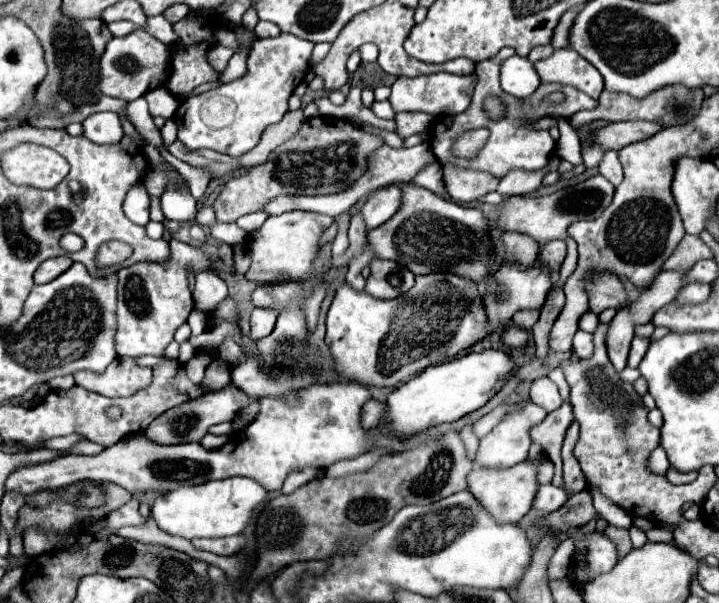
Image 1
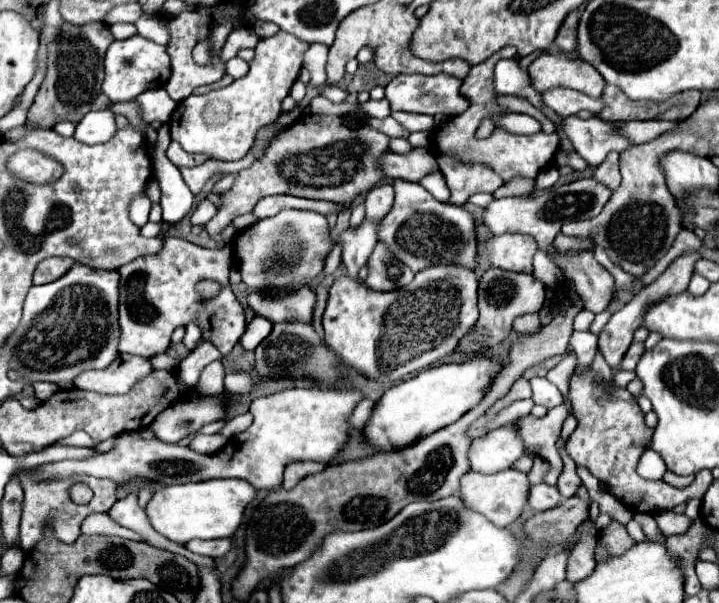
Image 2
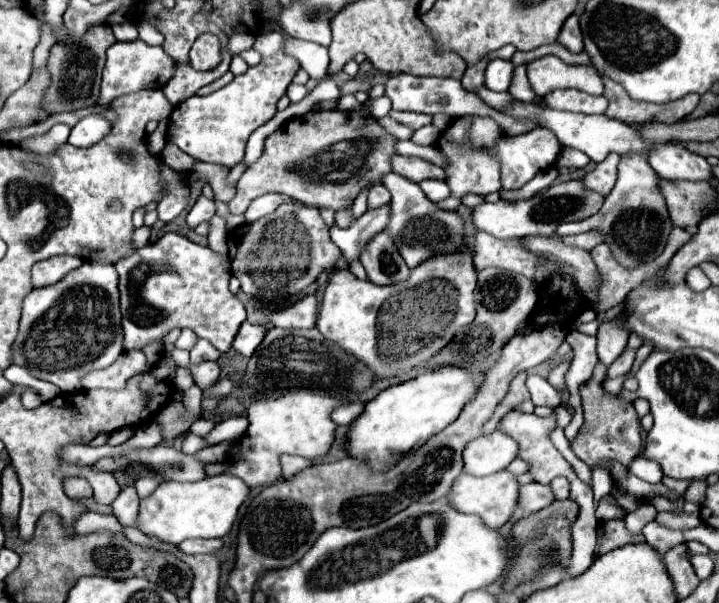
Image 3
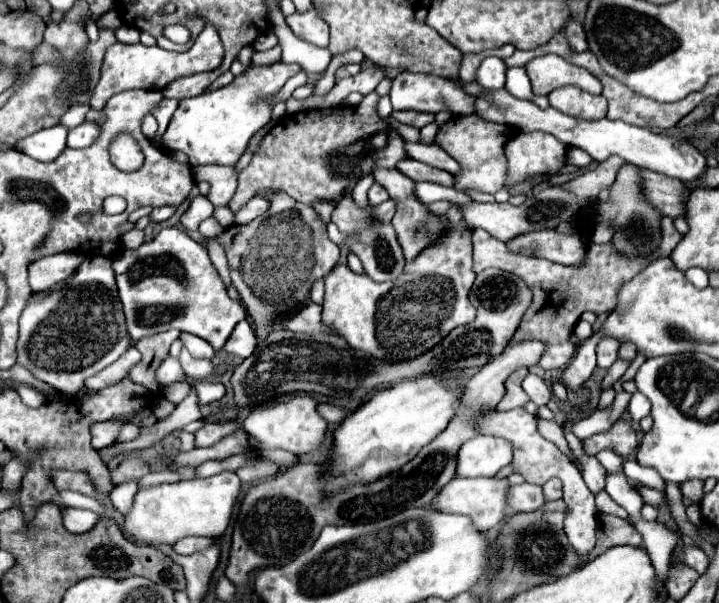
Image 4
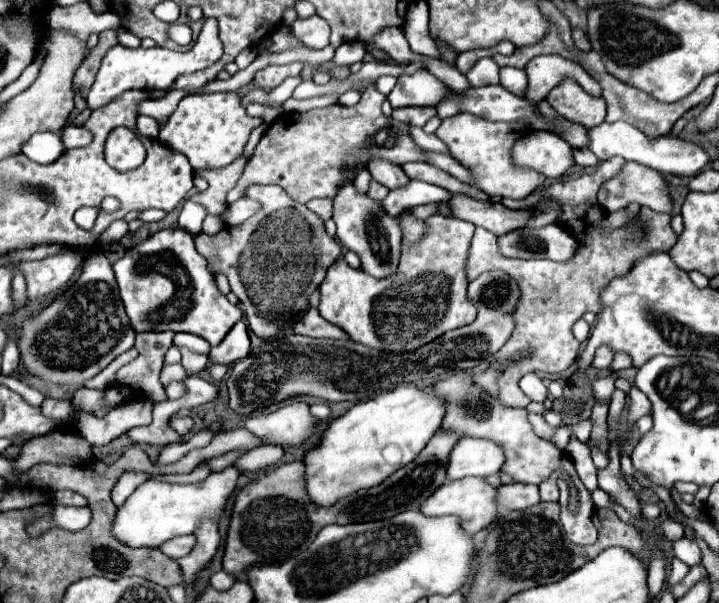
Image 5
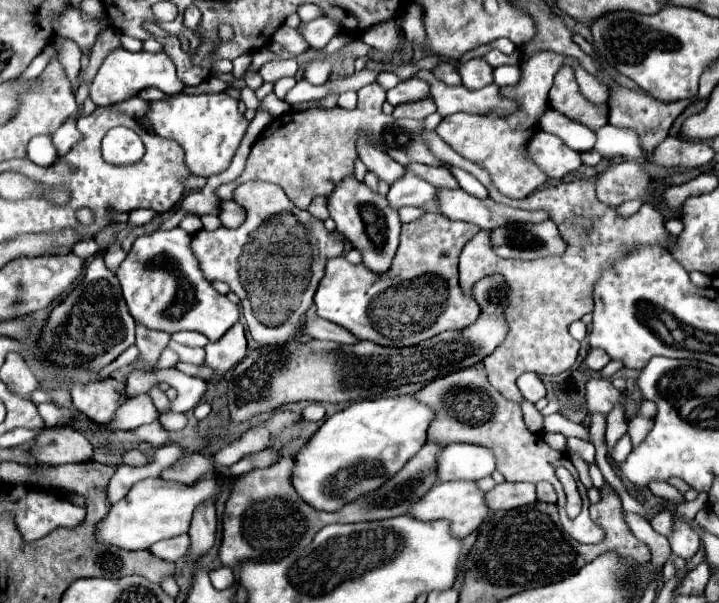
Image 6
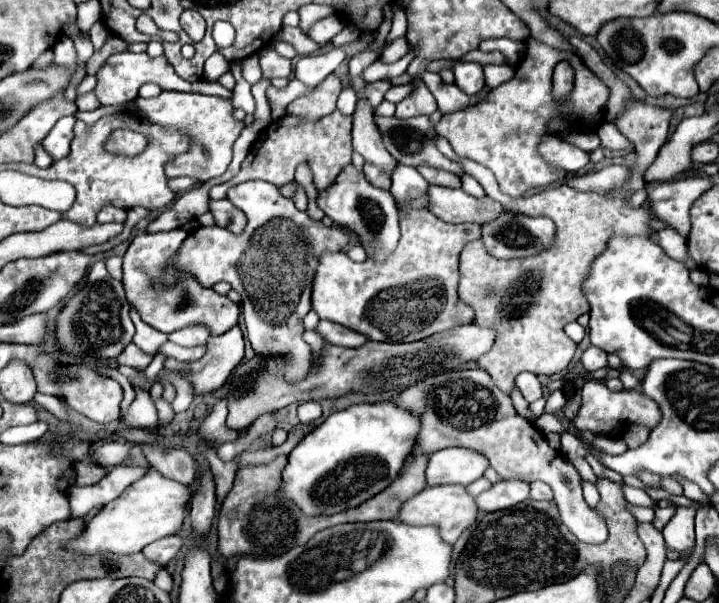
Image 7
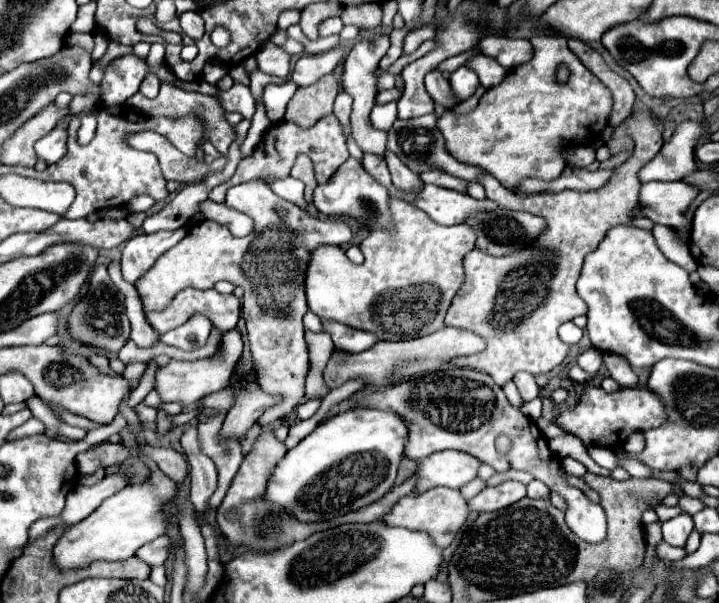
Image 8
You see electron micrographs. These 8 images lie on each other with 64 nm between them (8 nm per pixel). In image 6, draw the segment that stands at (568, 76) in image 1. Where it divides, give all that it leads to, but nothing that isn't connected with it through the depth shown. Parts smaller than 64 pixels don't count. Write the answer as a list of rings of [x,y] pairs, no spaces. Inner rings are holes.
[[[540,52],[534,54],[528,62],[524,62],[522,66],[522,78],[516,86],[506,86],[502,88],[504,96],[516,98],[520,104],[520,110],[508,118],[496,118],[494,114],[490,116],[476,116],[476,114],[452,114],[446,116],[438,128],[436,134],[452,146],[454,152],[458,152],[462,158],[478,164],[480,168],[484,168],[490,174],[492,186],[502,192],[508,198],[524,198],[528,194],[532,194],[534,190],[542,188],[548,182],[548,176],[538,168],[532,166],[532,162],[528,162],[528,158],[524,158],[524,146],[528,144],[528,138],[532,138],[532,134],[536,134],[538,130],[538,120],[544,114],[544,110],[548,108],[548,92],[552,88],[554,82],[554,74],[562,68],[562,66],[570,66],[574,68],[576,74],[576,82],[580,86],[580,92],[596,104],[606,102],[608,98],[608,88],[604,84],[600,84],[592,74],[588,74],[580,62],[576,62],[574,58],[568,56],[558,56],[556,52]]]

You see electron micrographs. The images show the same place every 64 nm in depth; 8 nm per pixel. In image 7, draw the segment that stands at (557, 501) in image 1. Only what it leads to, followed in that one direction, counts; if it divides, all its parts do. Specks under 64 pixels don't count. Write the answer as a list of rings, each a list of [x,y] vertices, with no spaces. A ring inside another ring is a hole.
[[[500,480],[490,490],[482,492],[476,502],[482,512],[496,512],[512,508],[530,498],[530,484],[522,480]]]

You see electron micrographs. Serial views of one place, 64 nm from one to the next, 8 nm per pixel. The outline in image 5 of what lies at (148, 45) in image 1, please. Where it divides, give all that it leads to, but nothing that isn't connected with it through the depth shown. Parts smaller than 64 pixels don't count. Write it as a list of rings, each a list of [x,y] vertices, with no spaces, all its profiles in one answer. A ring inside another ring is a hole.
[[[206,18],[200,38],[198,42],[188,50],[188,52],[174,52],[174,50],[166,50],[160,46],[154,48],[126,48],[122,44],[116,44],[108,50],[108,54],[102,60],[102,66],[98,70],[96,82],[88,94],[88,106],[90,110],[102,108],[108,100],[116,98],[118,94],[126,92],[126,90],[170,90],[172,82],[182,76],[182,74],[192,74],[198,72],[200,68],[208,68],[214,62],[218,62],[222,56],[222,42],[218,38],[218,26],[214,22],[214,18]]]

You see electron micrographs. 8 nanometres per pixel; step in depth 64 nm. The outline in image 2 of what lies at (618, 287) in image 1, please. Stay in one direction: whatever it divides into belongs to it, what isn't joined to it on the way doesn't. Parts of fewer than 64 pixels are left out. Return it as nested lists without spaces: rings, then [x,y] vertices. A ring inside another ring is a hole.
[[[548,250],[548,256],[564,270],[566,278],[574,278],[576,292],[584,300],[586,310],[600,314],[608,308],[614,300],[614,278],[594,260],[590,252],[568,256]]]

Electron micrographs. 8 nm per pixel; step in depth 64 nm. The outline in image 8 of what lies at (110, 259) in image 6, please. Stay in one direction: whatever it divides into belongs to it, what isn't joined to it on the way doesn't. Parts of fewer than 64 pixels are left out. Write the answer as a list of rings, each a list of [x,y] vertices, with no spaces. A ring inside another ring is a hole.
[[[110,262],[108,272],[110,272],[112,282],[122,290],[122,294],[126,294],[126,310],[128,310],[128,318],[132,324],[130,340],[136,342],[140,348],[148,348],[148,346],[154,346],[156,342],[160,342],[160,334],[144,318],[144,310],[142,310],[142,302],[138,298],[138,290],[132,288],[132,284],[128,284],[122,278],[120,262]]]

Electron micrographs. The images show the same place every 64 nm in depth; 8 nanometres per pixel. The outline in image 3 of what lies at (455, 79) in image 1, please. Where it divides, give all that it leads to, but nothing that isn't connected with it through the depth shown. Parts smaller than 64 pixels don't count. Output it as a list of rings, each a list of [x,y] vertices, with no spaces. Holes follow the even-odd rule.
[[[394,74],[386,82],[386,96],[392,100],[394,110],[406,110],[406,112],[422,112],[422,114],[448,114],[450,118],[460,118],[466,114],[474,116],[490,117],[500,126],[506,135],[517,136],[534,130],[535,125],[531,121],[520,118],[514,118],[486,106],[483,100],[480,100],[476,94],[470,94],[462,88],[460,80],[454,78],[424,78],[424,76],[412,76],[412,74]]]

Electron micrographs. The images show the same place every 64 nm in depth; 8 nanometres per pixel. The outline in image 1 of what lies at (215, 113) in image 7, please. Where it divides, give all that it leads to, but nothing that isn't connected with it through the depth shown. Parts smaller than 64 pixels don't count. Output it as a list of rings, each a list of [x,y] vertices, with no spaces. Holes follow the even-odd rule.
[[[290,34],[256,38],[248,54],[248,70],[242,78],[200,96],[190,96],[180,104],[172,116],[178,124],[178,140],[190,148],[208,148],[228,156],[242,156],[252,150],[260,142],[262,132],[278,124],[288,112],[288,98],[310,70],[312,50],[314,42]]]

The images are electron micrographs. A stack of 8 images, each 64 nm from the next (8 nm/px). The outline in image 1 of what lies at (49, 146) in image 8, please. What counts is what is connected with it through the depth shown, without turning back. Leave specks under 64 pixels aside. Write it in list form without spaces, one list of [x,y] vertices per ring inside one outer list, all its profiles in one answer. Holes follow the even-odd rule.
[[[116,112],[92,114],[82,122],[84,136],[96,144],[118,144],[124,136],[120,116]]]

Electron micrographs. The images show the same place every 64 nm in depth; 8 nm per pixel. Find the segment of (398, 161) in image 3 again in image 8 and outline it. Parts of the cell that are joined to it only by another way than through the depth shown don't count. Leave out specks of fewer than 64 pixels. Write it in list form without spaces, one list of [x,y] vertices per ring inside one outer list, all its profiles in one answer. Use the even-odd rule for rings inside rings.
[[[440,170],[422,172],[420,178],[424,184],[436,184],[436,186],[444,186],[444,188],[452,188],[452,190],[464,190],[464,192],[466,192],[466,184],[468,184],[468,182],[464,182],[456,176],[450,176],[446,172],[440,172]]]

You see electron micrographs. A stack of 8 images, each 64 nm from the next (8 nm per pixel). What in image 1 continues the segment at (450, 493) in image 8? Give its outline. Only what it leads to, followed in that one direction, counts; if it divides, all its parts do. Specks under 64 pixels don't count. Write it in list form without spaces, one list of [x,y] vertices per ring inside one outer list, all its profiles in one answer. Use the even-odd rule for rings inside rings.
[[[520,462],[510,468],[474,468],[468,476],[468,490],[480,500],[480,504],[490,510],[496,522],[518,522],[536,498],[538,490],[538,462]]]

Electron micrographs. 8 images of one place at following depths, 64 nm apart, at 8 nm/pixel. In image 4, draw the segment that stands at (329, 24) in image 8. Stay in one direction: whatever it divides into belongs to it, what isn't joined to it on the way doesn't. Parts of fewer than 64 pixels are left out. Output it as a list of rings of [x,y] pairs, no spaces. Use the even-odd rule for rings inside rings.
[[[314,4],[308,12],[294,12],[292,16],[286,16],[286,24],[294,32],[294,36],[316,46],[328,46],[328,24]]]

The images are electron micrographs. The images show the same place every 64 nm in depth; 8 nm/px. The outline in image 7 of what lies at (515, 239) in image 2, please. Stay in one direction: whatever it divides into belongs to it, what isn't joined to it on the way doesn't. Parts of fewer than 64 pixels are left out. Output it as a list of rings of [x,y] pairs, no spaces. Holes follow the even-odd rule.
[[[570,186],[546,188],[534,192],[532,196],[522,196],[516,200],[510,198],[510,208],[526,212],[528,216],[548,216],[556,222],[556,246],[532,258],[512,258],[512,260],[500,260],[490,256],[480,240],[464,246],[460,254],[460,288],[458,288],[460,300],[476,310],[474,324],[496,326],[494,348],[488,354],[484,354],[476,364],[490,374],[490,378],[504,394],[510,394],[514,390],[514,378],[520,372],[528,370],[534,374],[556,374],[572,362],[576,344],[564,334],[564,326],[590,310],[590,304],[582,294],[582,284],[590,274],[592,262],[606,250],[608,240],[612,236],[654,238],[656,232],[650,228],[650,222],[654,220],[652,212],[646,207],[632,208],[628,204],[628,198],[630,194],[622,192],[612,192],[612,196],[598,196],[594,192],[580,192]]]

